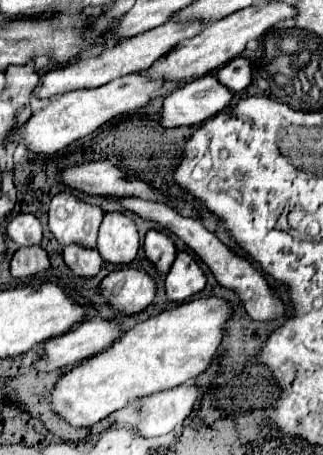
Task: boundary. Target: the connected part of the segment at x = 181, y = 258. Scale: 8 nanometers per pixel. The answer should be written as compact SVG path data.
M178 251L168 275L166 275L166 293L170 301L182 303L188 297L202 291L206 285L206 275L202 267L194 261L188 251Z

